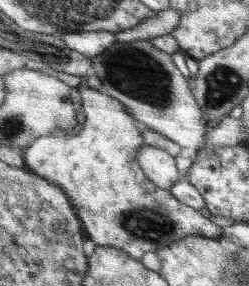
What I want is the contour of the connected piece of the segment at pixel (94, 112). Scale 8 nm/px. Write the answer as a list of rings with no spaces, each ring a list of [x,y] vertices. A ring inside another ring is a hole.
[[[84,83],[79,86],[82,109],[86,119],[78,130],[71,134],[43,136],[32,142],[23,152],[26,169],[62,188],[70,198],[78,219],[82,222],[87,238],[96,246],[112,246],[124,250],[131,258],[141,260],[145,252],[158,251],[168,243],[188,236],[213,238],[222,233],[223,227],[215,225],[201,210],[179,202],[165,188],[153,184],[139,168],[134,154],[143,143],[142,126],[128,113],[125,105],[111,98],[106,92],[89,88]]]

